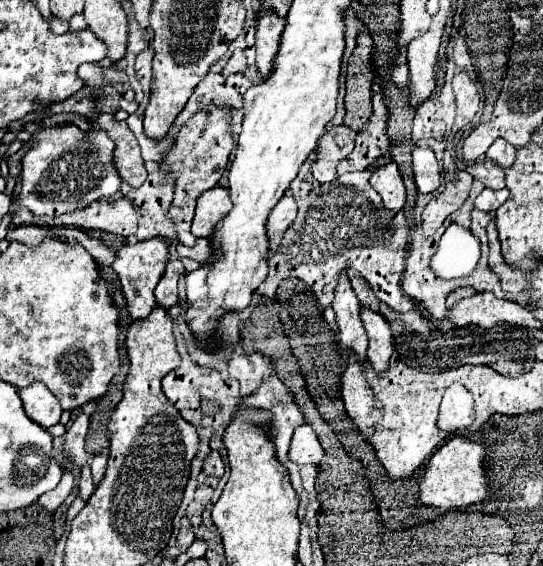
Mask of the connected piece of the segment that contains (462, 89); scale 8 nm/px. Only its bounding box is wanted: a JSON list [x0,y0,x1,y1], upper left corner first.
[452,72,480,126]

